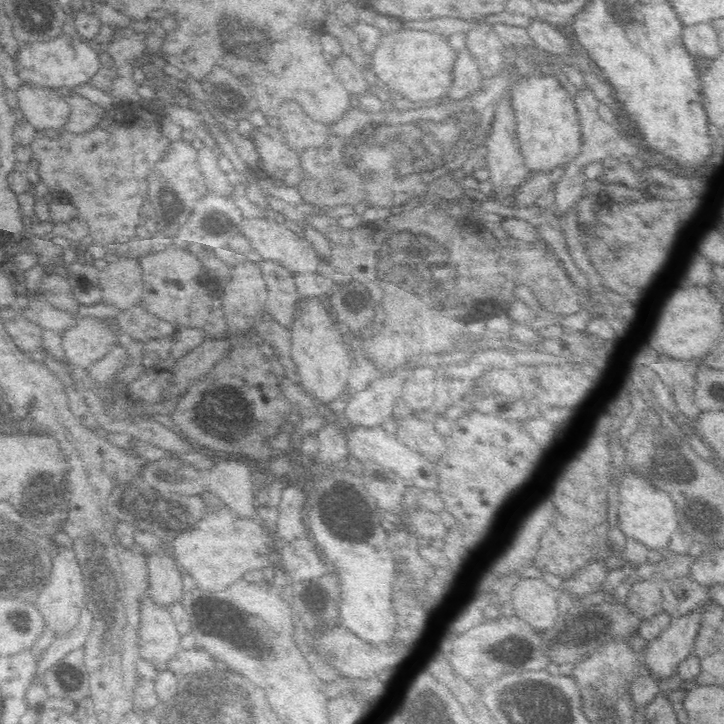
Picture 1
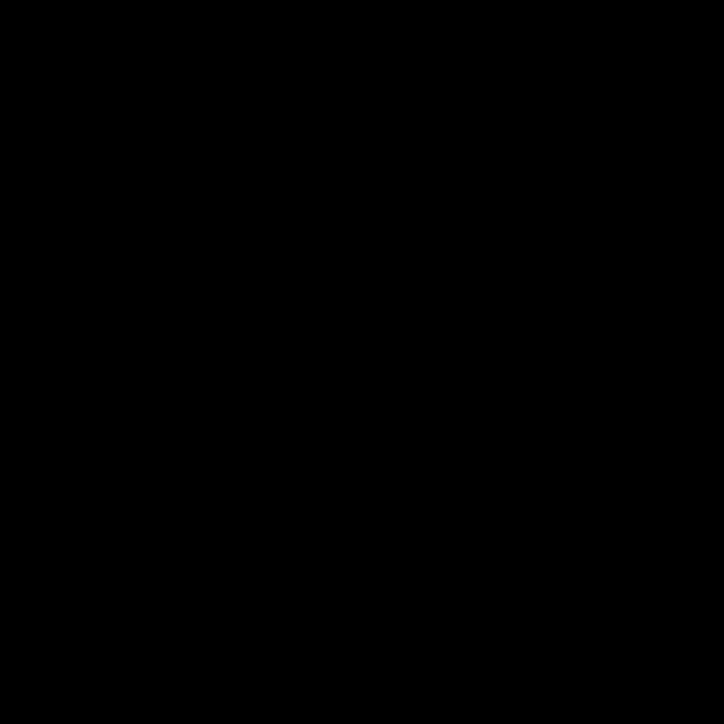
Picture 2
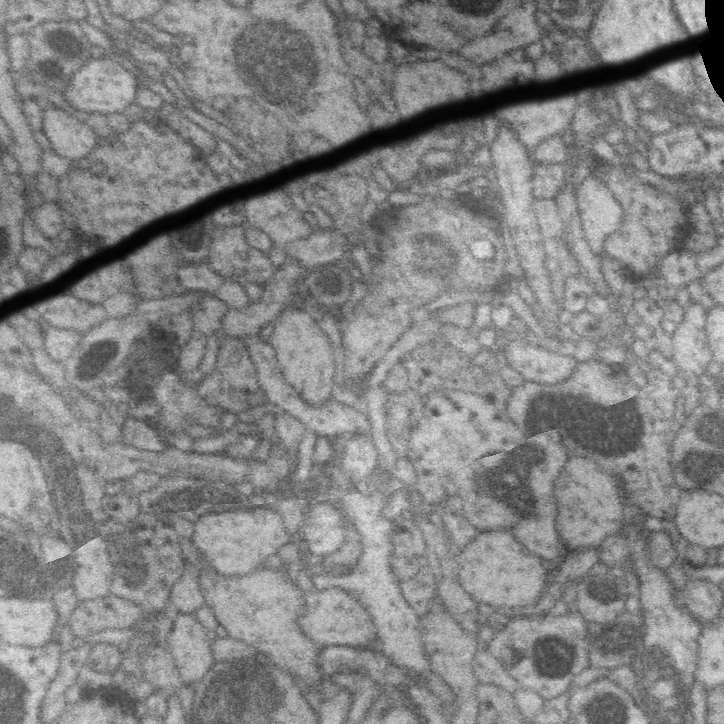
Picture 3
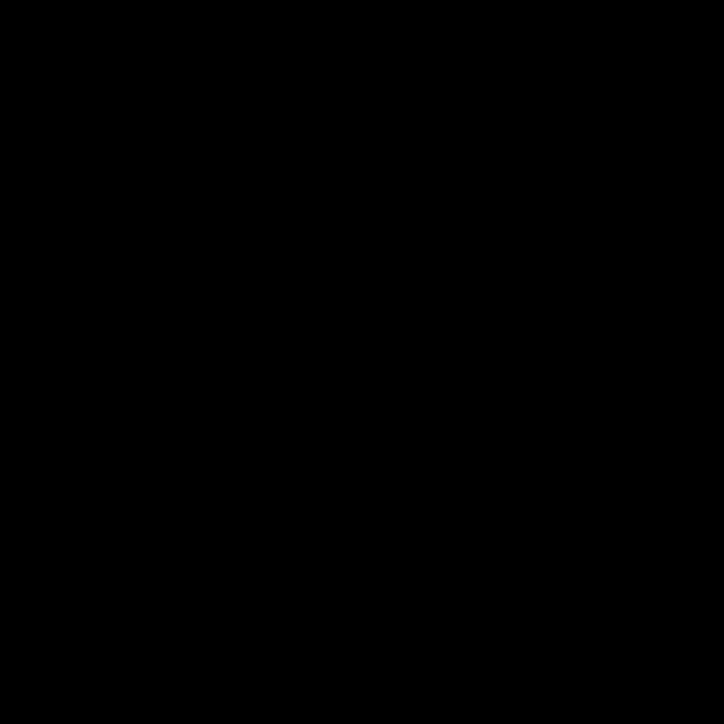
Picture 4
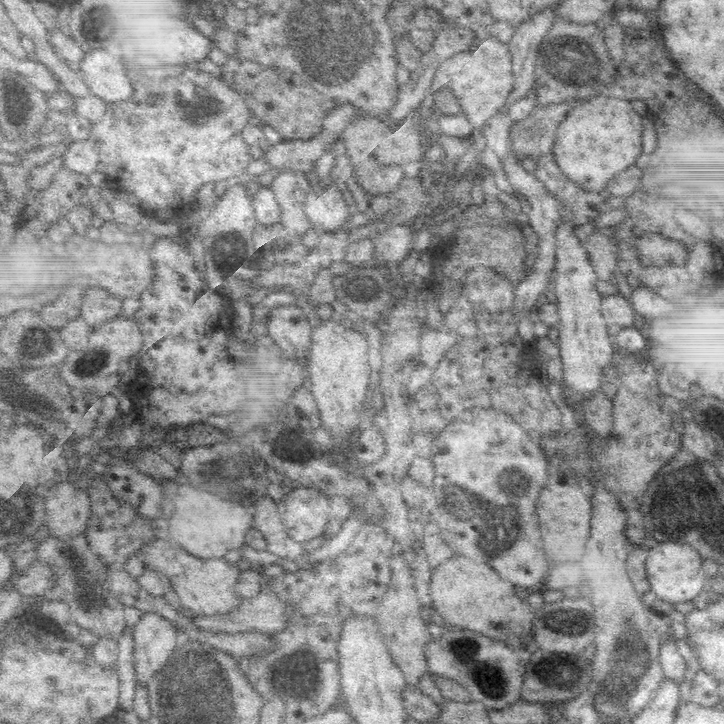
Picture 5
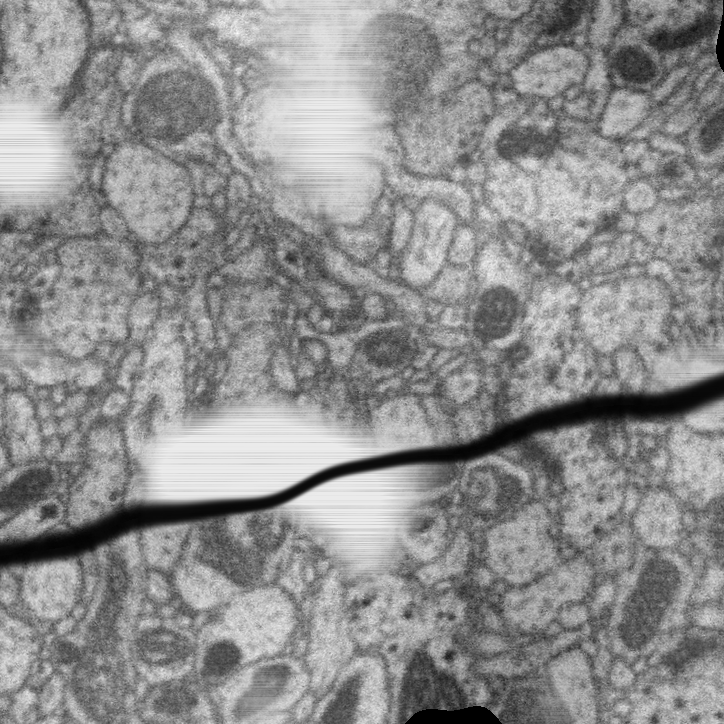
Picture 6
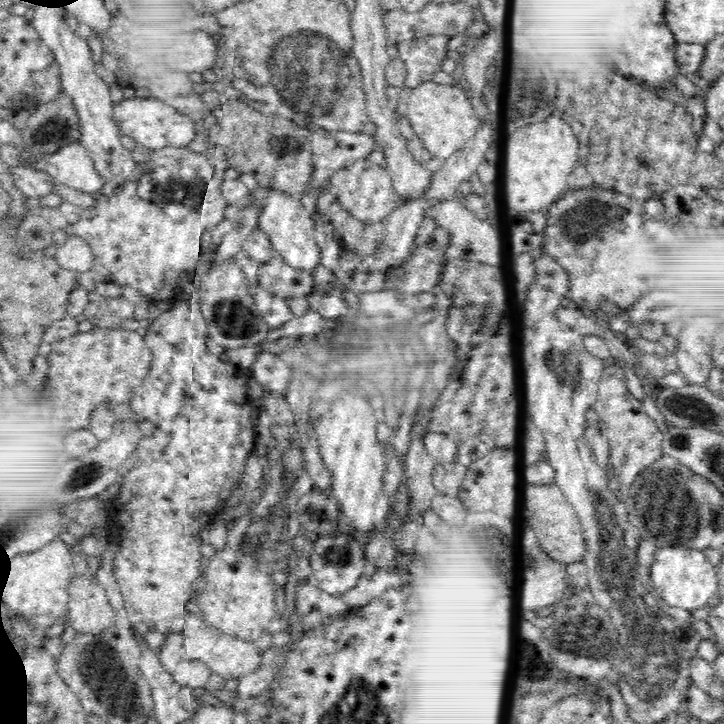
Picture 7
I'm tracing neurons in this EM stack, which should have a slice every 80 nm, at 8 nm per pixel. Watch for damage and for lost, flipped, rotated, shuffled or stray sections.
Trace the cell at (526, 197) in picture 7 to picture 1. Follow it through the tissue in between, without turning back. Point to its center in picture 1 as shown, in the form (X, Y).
(550, 130)

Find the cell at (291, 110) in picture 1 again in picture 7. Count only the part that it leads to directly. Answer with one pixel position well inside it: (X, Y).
(367, 189)

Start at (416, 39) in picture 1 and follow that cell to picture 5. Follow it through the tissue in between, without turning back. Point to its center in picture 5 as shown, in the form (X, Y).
(482, 75)

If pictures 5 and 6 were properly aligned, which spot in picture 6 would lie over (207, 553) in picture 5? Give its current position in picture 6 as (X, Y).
(520, 574)

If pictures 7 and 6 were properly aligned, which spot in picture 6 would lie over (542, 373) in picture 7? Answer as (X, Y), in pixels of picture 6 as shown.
(170, 419)

